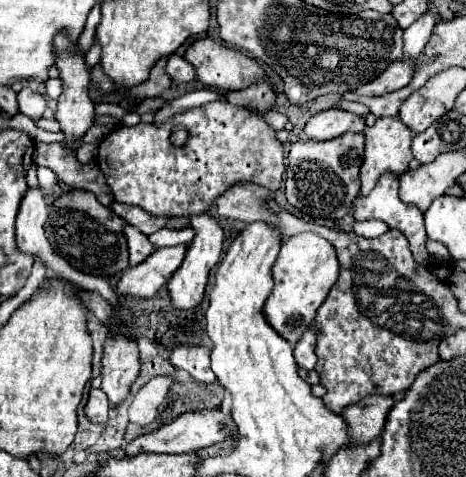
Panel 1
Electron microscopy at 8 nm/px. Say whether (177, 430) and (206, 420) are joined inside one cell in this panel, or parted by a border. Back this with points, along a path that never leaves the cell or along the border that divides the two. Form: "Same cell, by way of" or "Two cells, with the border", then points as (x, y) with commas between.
Same cell, by way of (191, 422)

